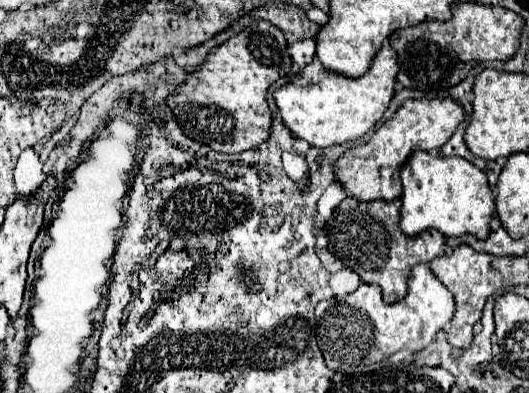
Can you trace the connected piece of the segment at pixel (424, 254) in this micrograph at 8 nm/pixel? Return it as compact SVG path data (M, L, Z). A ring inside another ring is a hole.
M345 198L339 208L333 212L331 220L327 222L327 236L331 240L329 244L329 250L351 270L355 270L361 280L365 284L377 284L381 290L383 290L383 300L387 304L395 304L399 300L405 298L407 294L407 278L409 278L409 272L415 264L419 262L431 262L433 258L437 256L443 256L445 250L445 236L437 230L427 230L415 238L407 238L401 230L399 230L399 198L397 200L391 200L391 202L383 202L383 200L377 200L377 202L357 202L355 198Z

